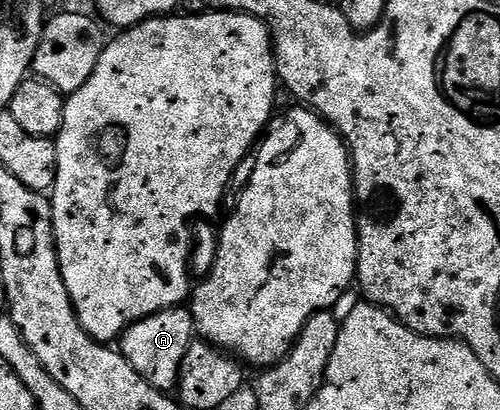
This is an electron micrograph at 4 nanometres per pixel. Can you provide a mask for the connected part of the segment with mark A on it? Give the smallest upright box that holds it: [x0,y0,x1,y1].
[119,307,194,394]

